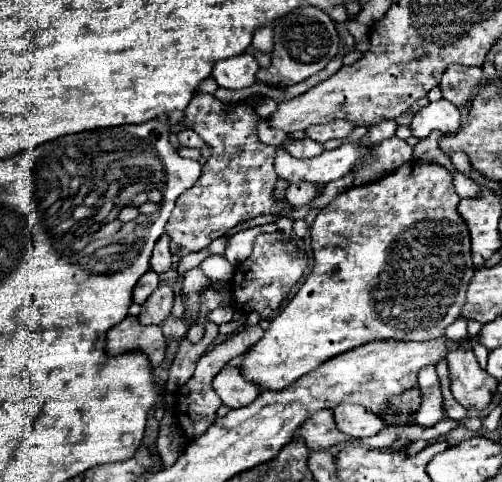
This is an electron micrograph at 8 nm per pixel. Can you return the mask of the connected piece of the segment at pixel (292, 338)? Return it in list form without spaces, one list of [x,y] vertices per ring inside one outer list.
[[[416,160],[400,166],[396,172],[392,172],[390,176],[386,176],[374,184],[366,184],[362,188],[350,188],[350,190],[338,194],[324,210],[320,210],[320,214],[316,216],[316,220],[312,224],[312,248],[314,248],[314,260],[316,260],[312,274],[306,278],[306,282],[302,284],[298,294],[288,302],[288,306],[270,322],[270,328],[264,332],[264,336],[246,352],[246,358],[238,368],[242,372],[242,376],[248,382],[258,384],[264,390],[268,388],[268,390],[278,392],[278,390],[288,388],[298,378],[312,372],[314,368],[318,368],[322,362],[330,360],[332,356],[348,352],[366,342],[374,342],[374,340],[402,340],[402,342],[420,340],[420,342],[424,342],[424,340],[442,338],[448,324],[452,324],[458,318],[460,308],[466,302],[466,290],[468,290],[470,278],[474,276],[474,264],[472,264],[472,254],[470,254],[470,234],[468,234],[466,222],[462,220],[462,216],[456,210],[458,202],[460,202],[460,196],[454,190],[450,172],[440,164],[416,162]]]

